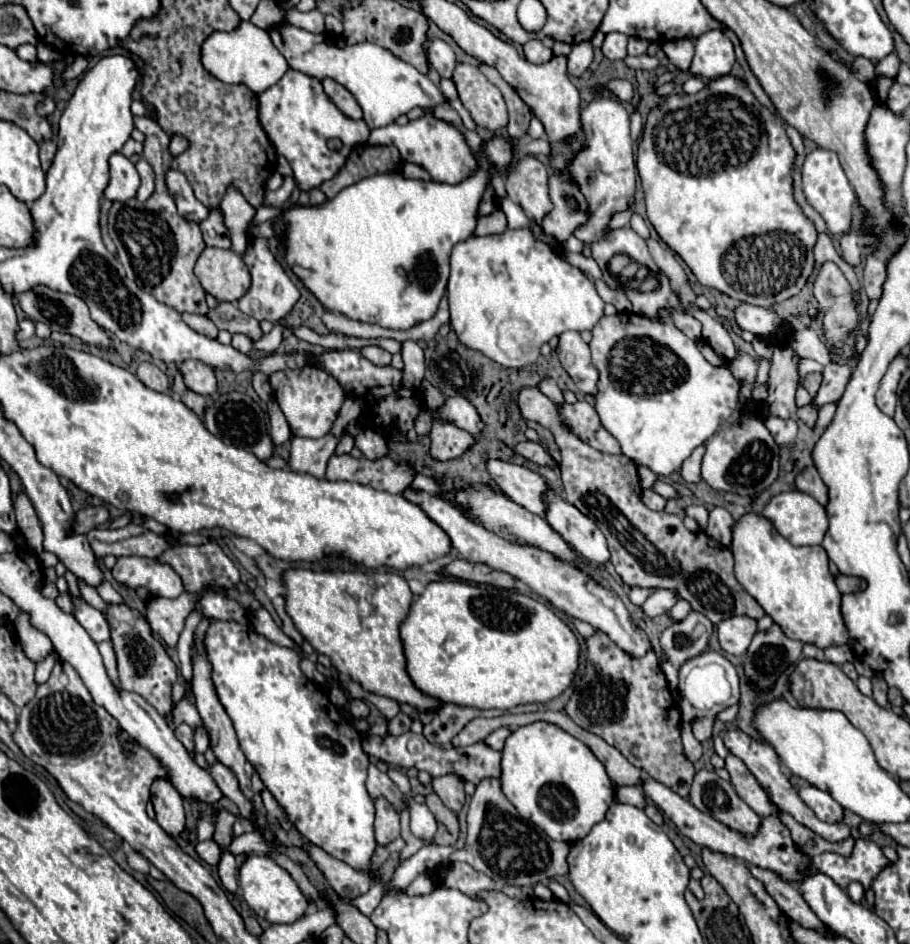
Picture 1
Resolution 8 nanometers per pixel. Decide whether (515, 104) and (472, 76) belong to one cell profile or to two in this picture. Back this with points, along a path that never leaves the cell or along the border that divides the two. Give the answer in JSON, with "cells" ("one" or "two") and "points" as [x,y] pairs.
{"cells":"two","points":[[477,65],[481,72],[499,88],[505,99],[508,108],[508,124],[506,128]]}

